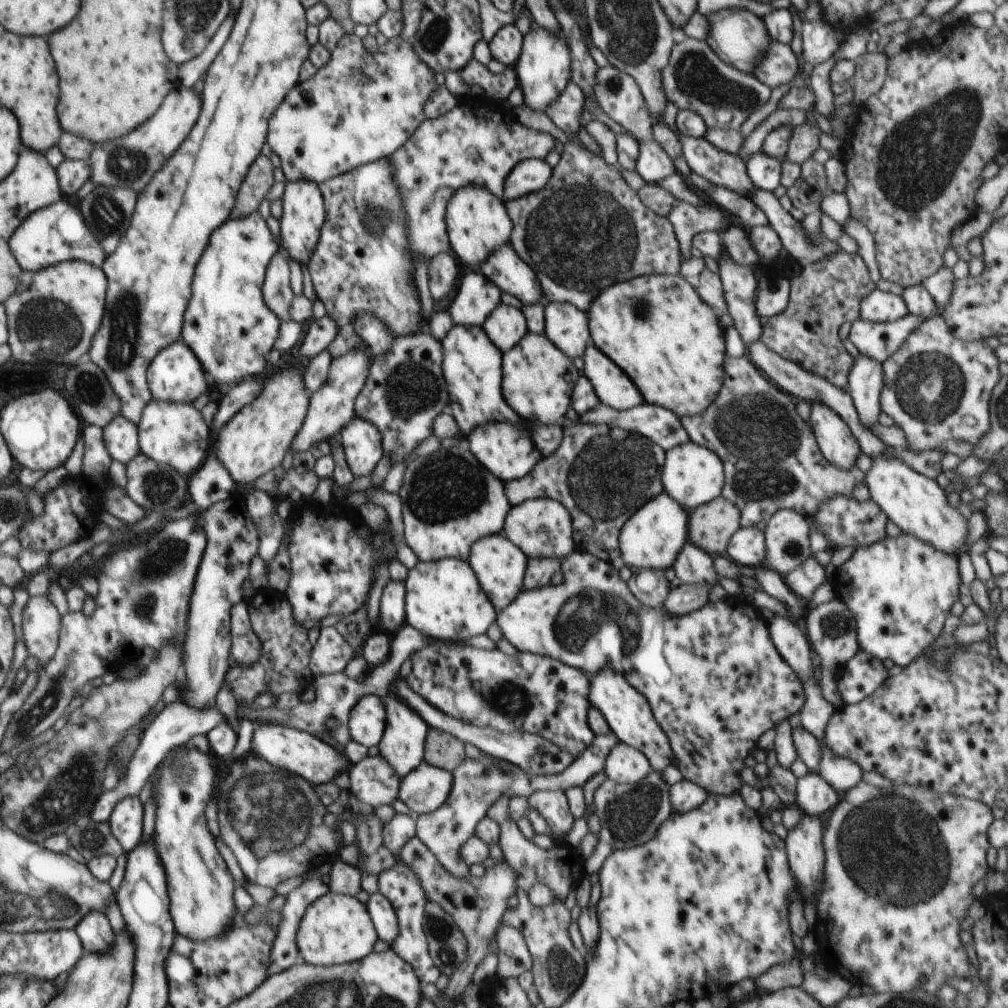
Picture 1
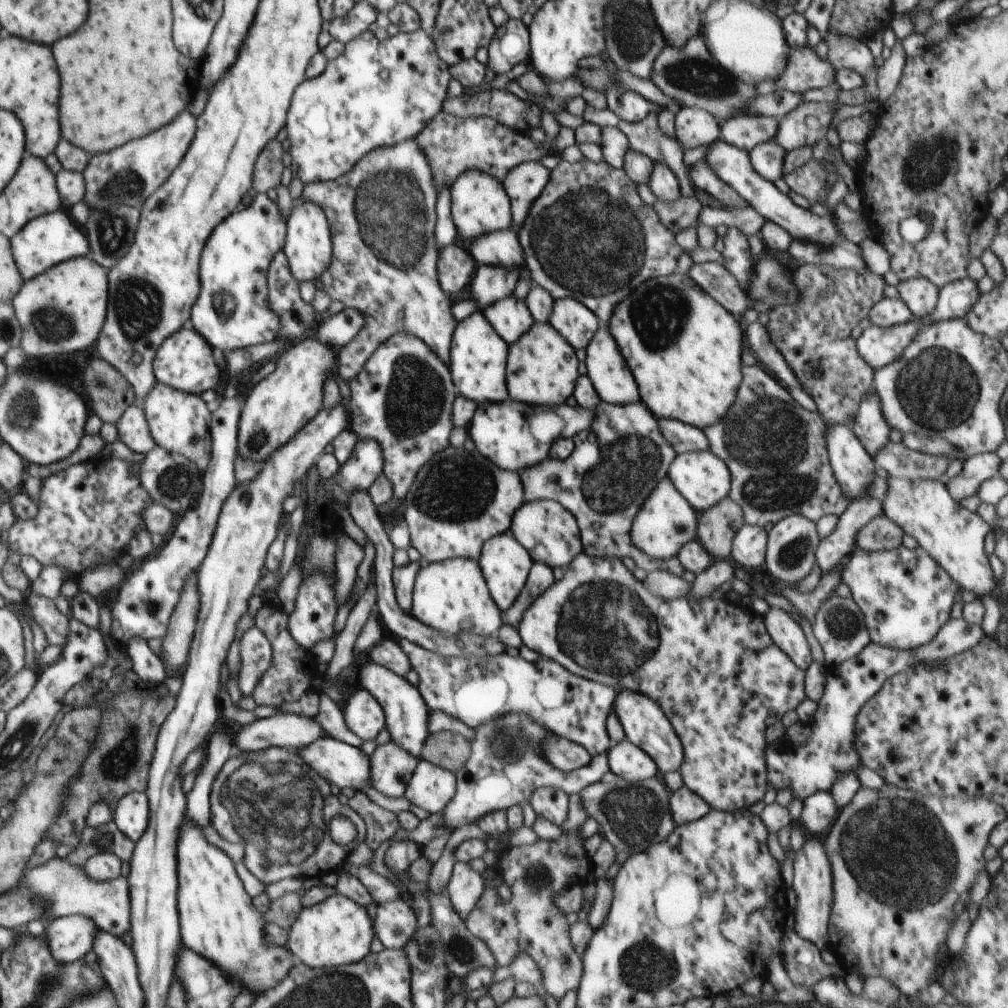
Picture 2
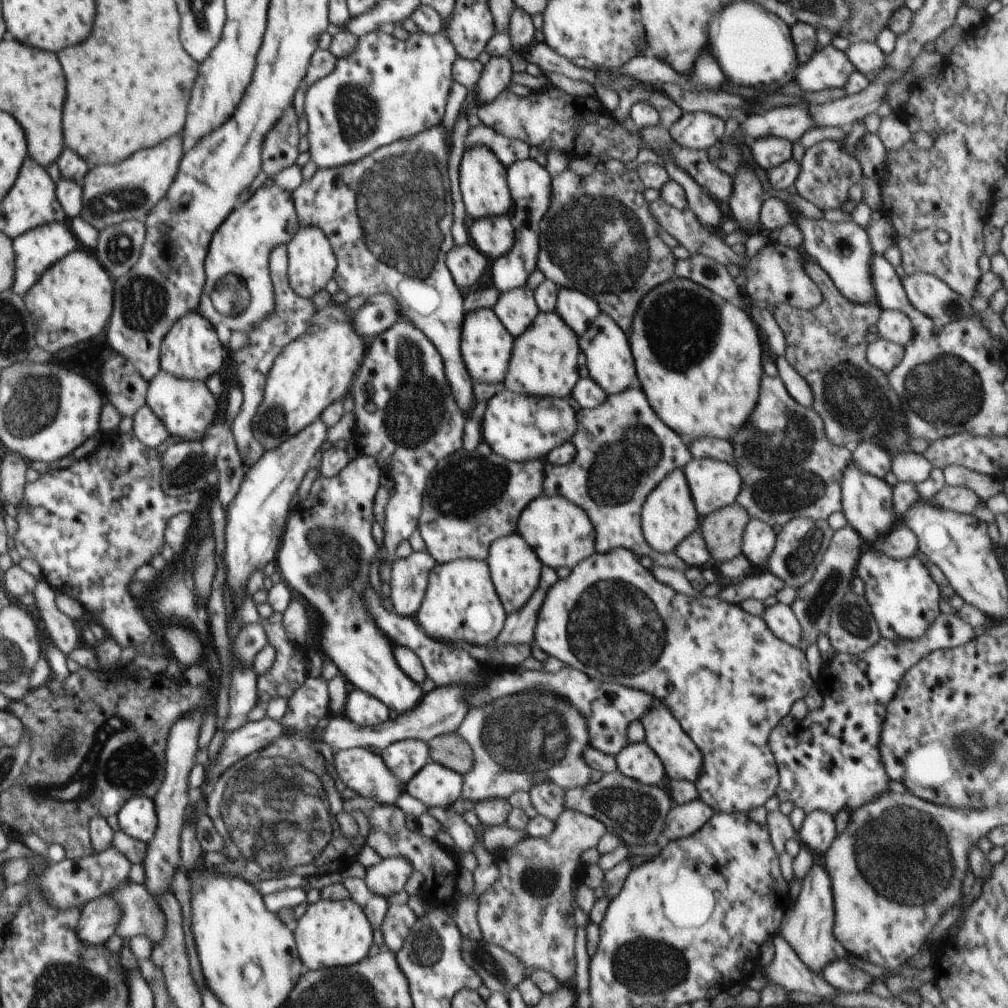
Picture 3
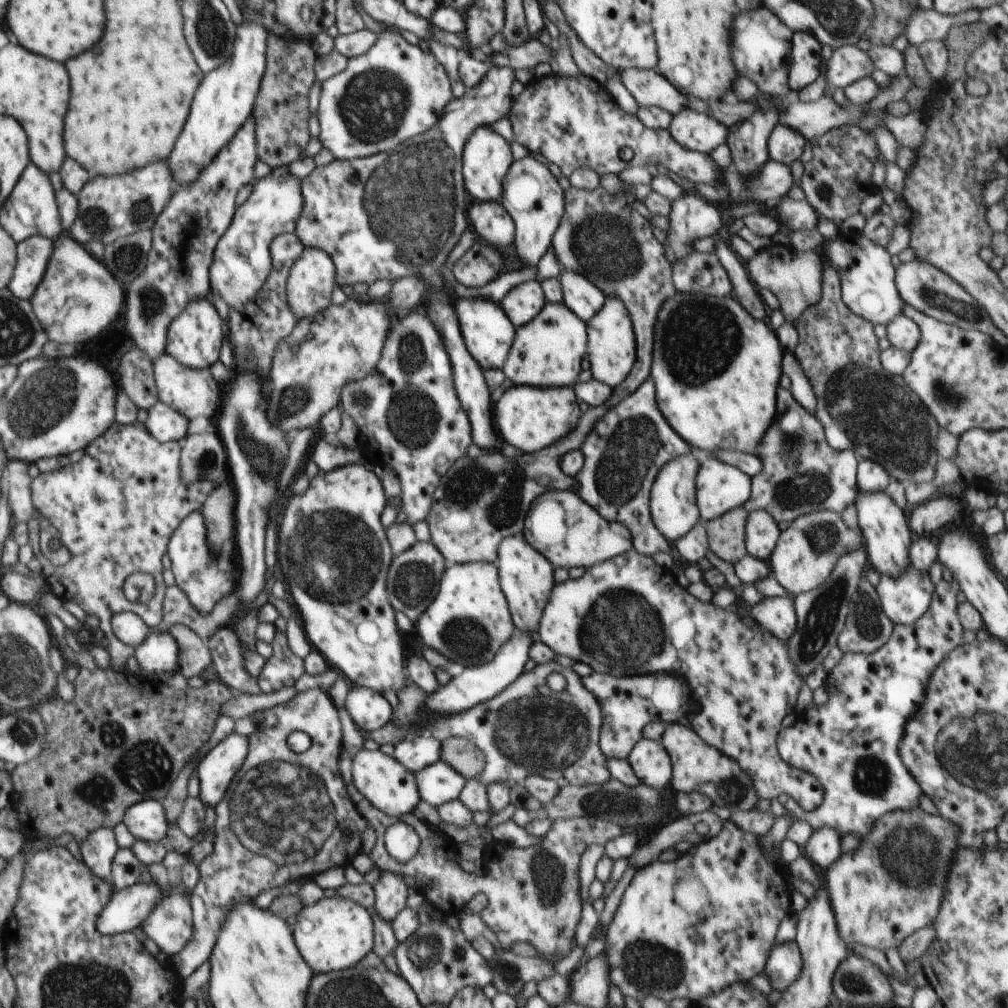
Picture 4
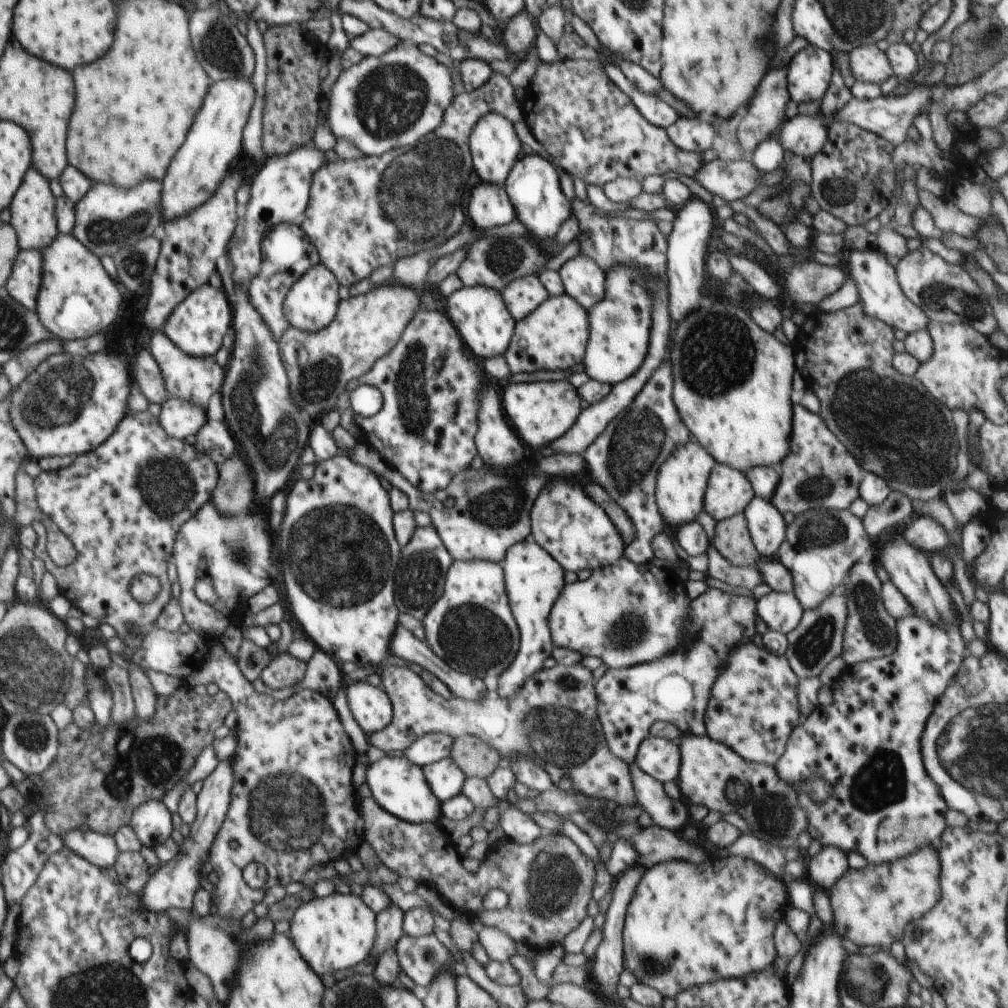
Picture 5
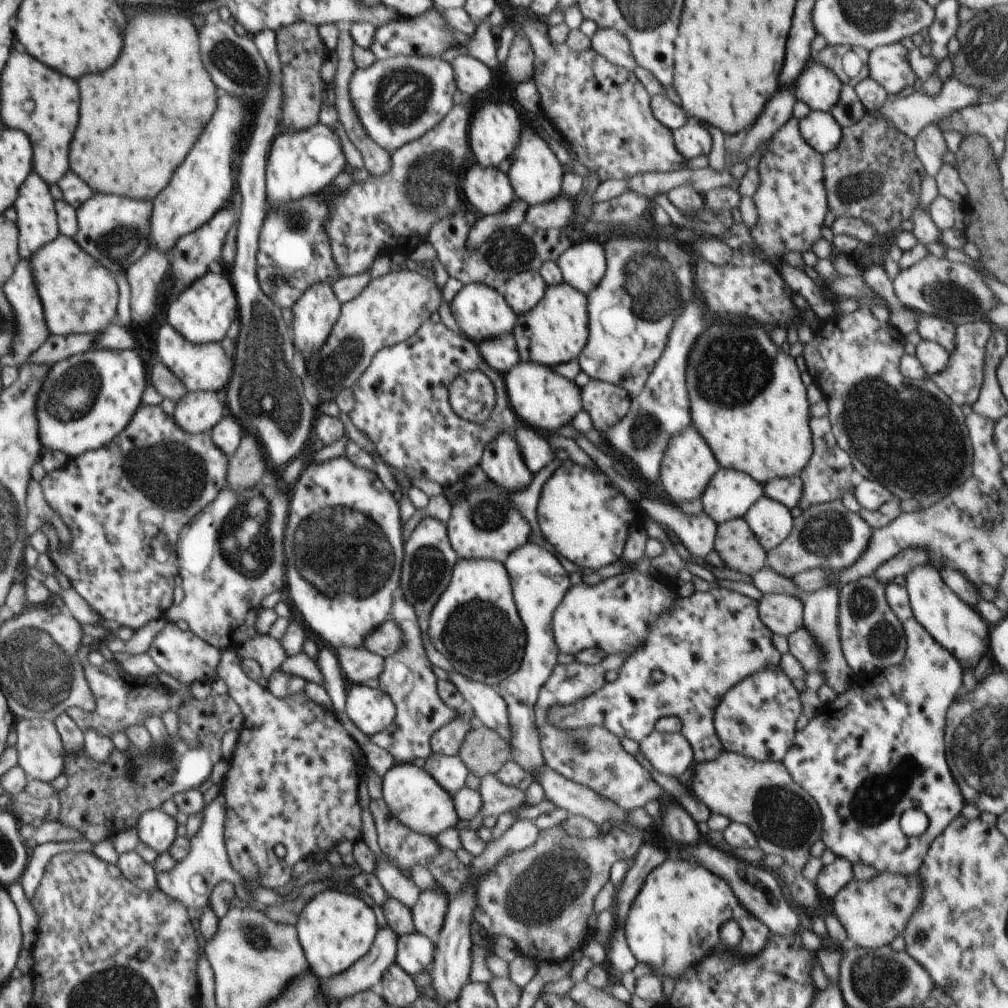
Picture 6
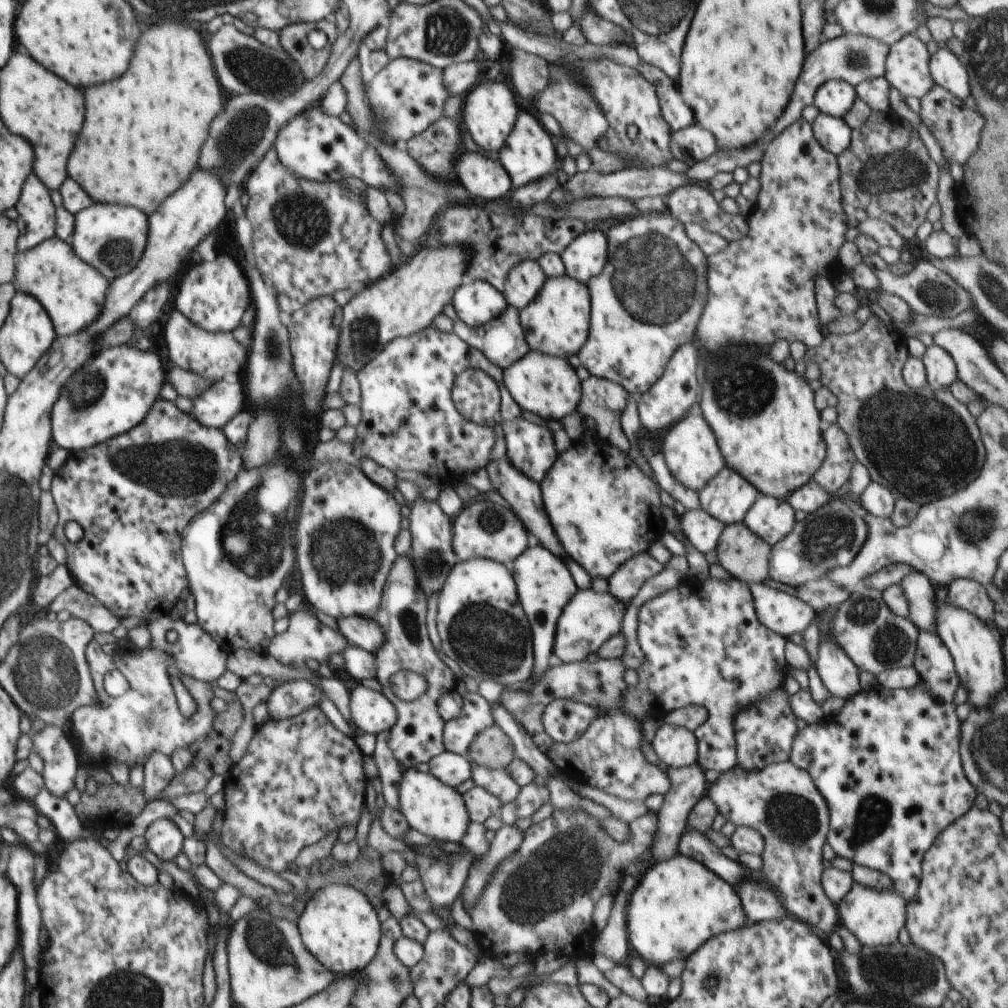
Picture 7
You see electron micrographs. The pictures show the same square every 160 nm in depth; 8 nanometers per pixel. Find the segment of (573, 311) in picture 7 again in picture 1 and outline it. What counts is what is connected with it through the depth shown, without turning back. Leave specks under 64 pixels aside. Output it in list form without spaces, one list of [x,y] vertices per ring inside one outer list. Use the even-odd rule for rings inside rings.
[[[527,332],[502,357],[504,400],[530,423],[558,425],[571,405],[571,394],[578,380],[578,369],[544,333]]]

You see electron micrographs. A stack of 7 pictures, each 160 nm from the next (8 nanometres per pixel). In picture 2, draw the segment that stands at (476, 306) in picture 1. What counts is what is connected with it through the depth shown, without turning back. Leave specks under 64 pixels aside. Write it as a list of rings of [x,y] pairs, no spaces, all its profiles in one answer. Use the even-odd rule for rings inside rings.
[[[480,265],[470,282],[471,295],[484,310],[497,300],[510,296],[515,291],[521,277],[521,270],[516,267],[495,267]]]

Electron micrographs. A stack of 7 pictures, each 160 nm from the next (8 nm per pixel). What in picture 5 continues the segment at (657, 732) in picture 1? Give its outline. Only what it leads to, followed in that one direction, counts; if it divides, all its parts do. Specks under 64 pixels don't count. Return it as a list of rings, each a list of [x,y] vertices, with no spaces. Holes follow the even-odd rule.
[[[688,734],[678,741],[681,748],[679,778],[676,780],[681,790],[682,799],[687,804],[702,805],[709,811],[716,810],[723,814],[738,813],[746,820],[749,833],[786,852],[791,846],[798,846],[798,836],[809,830],[809,816],[799,803],[797,792],[778,776],[775,767],[756,761],[744,760],[734,749],[712,740],[707,735],[694,737]]]

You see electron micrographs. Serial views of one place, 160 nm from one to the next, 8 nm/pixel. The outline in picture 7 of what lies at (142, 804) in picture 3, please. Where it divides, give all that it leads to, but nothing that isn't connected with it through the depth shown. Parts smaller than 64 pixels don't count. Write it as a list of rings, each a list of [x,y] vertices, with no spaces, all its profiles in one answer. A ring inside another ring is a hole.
[[[172,819],[154,820],[143,836],[148,849],[163,861],[174,861],[181,854],[184,836]]]

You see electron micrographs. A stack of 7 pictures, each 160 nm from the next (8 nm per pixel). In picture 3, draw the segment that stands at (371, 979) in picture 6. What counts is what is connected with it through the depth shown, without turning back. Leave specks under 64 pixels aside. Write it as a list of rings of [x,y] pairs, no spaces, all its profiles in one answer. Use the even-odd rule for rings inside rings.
[[[390,857],[368,867],[363,879],[370,892],[384,897],[388,902],[393,894],[404,891],[404,884],[412,871],[413,866],[408,859]]]

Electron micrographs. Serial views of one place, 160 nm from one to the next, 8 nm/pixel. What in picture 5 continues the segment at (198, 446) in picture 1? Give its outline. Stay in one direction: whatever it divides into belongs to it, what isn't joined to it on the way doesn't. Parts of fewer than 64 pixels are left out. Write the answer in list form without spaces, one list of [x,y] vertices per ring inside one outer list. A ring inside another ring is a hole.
[[[158,330],[158,334],[152,336],[149,351],[160,367],[170,397],[190,401],[206,409],[212,394],[221,390],[225,379],[225,369],[218,365],[215,356],[195,357],[187,355],[165,335],[163,330]]]

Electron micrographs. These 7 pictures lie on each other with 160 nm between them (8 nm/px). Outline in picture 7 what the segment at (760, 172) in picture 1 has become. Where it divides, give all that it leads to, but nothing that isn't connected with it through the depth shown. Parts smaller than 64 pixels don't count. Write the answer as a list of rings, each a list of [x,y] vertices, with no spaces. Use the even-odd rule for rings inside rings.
[[[821,113],[811,125],[816,142],[831,154],[838,156],[850,146],[853,130],[843,119]]]

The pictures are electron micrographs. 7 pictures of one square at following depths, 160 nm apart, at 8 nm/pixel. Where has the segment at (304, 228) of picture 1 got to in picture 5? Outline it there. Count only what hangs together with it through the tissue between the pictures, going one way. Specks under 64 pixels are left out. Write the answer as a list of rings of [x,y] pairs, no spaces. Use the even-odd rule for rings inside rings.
[[[322,264],[311,267],[291,287],[283,304],[283,311],[290,326],[315,333],[326,328],[335,318],[341,296],[340,284]]]

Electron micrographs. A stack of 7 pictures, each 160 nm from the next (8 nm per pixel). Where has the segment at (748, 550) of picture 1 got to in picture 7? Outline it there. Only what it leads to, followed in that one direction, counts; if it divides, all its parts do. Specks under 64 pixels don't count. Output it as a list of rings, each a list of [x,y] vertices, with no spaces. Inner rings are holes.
[[[761,494],[746,515],[743,524],[768,545],[783,540],[795,527],[795,511],[786,501]]]

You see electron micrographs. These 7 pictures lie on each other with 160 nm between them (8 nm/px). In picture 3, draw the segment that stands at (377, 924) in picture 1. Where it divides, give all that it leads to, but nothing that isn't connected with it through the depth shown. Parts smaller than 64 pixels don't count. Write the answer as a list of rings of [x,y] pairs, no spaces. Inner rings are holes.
[[[390,904],[384,917],[382,931],[385,946],[395,954],[402,948],[404,941],[416,924],[417,916],[407,904]]]

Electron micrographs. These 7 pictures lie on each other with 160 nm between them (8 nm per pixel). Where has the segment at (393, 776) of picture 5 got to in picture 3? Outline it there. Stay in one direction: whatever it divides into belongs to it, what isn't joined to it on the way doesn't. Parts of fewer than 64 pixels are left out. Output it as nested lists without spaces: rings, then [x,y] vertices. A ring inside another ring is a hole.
[[[364,747],[335,752],[335,769],[346,786],[378,804],[394,805],[406,785],[386,766],[384,759]]]

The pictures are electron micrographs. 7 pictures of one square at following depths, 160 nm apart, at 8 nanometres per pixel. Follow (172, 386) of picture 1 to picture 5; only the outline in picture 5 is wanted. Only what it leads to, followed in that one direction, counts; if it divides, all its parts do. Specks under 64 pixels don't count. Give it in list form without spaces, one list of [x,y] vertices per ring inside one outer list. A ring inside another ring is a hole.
[[[208,282],[201,287],[195,288],[176,308],[173,308],[162,330],[178,348],[182,349],[182,352],[190,356],[205,357],[215,356],[217,350],[222,346],[222,340],[224,340],[228,328],[230,328],[232,324],[233,309],[232,304],[227,299],[226,293],[222,288],[215,288]]]

